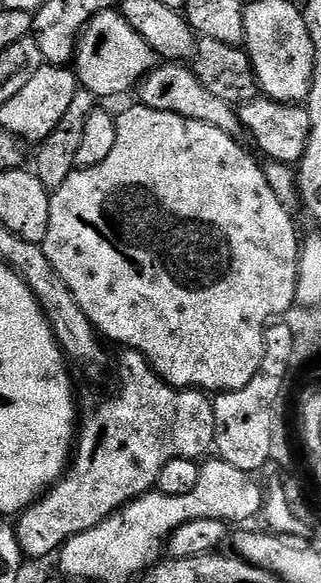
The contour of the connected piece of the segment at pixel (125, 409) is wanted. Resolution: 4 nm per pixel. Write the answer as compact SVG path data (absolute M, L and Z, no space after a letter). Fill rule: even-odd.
M139 352L121 353L118 364L118 389L106 396L95 408L81 413L80 435L72 452L68 471L53 488L38 497L17 521L16 531L23 553L34 560L50 556L84 530L103 524L117 508L131 504L137 496L151 491L160 478L160 470L176 458L201 461L211 455L216 434L213 399L197 388L174 388L154 373L150 363Z

